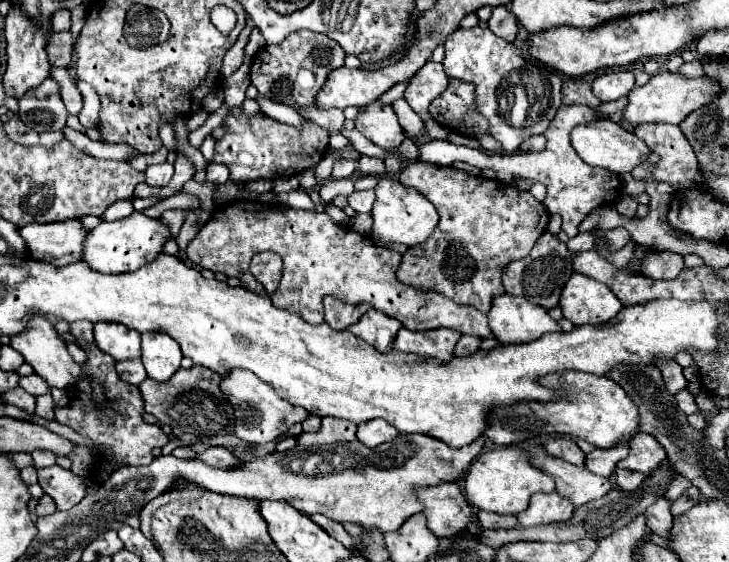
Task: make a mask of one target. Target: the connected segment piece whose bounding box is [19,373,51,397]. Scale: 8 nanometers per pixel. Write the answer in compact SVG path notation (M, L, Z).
M27 375L27 377L21 377L21 385L19 385L21 389L25 389L27 393L31 393L31 395L43 395L43 393L49 393L51 391L51 387L45 383L45 379L41 379L39 375Z

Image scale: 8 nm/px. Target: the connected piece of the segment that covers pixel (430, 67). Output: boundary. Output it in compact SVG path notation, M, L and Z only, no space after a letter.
M427 61L409 81L407 89L405 89L405 101L409 103L409 107L423 119L427 121L431 115L427 111L429 103L441 95L445 91L449 83L449 77L443 71L441 63L435 61Z

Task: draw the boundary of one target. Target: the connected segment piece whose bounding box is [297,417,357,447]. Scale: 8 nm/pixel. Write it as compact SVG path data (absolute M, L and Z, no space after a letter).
M323 417L321 419L321 431L317 433L303 433L297 437L297 445L329 445L329 443L337 443L337 441L355 441L355 423L343 421L343 419L335 419L335 417Z

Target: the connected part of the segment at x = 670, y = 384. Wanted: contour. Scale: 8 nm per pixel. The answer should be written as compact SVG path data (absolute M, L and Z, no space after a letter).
M675 360L657 361L656 367L662 374L667 389L675 395L677 391L687 387L687 381L683 377L683 367Z

